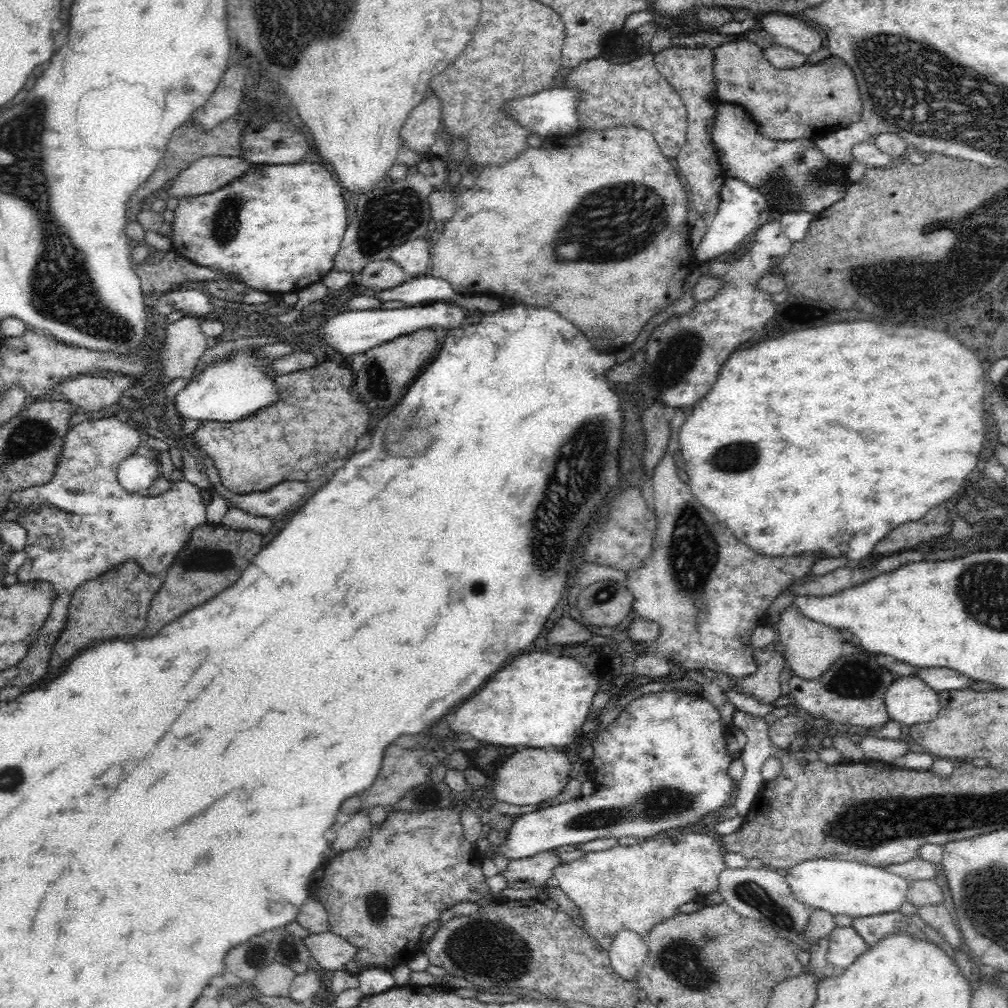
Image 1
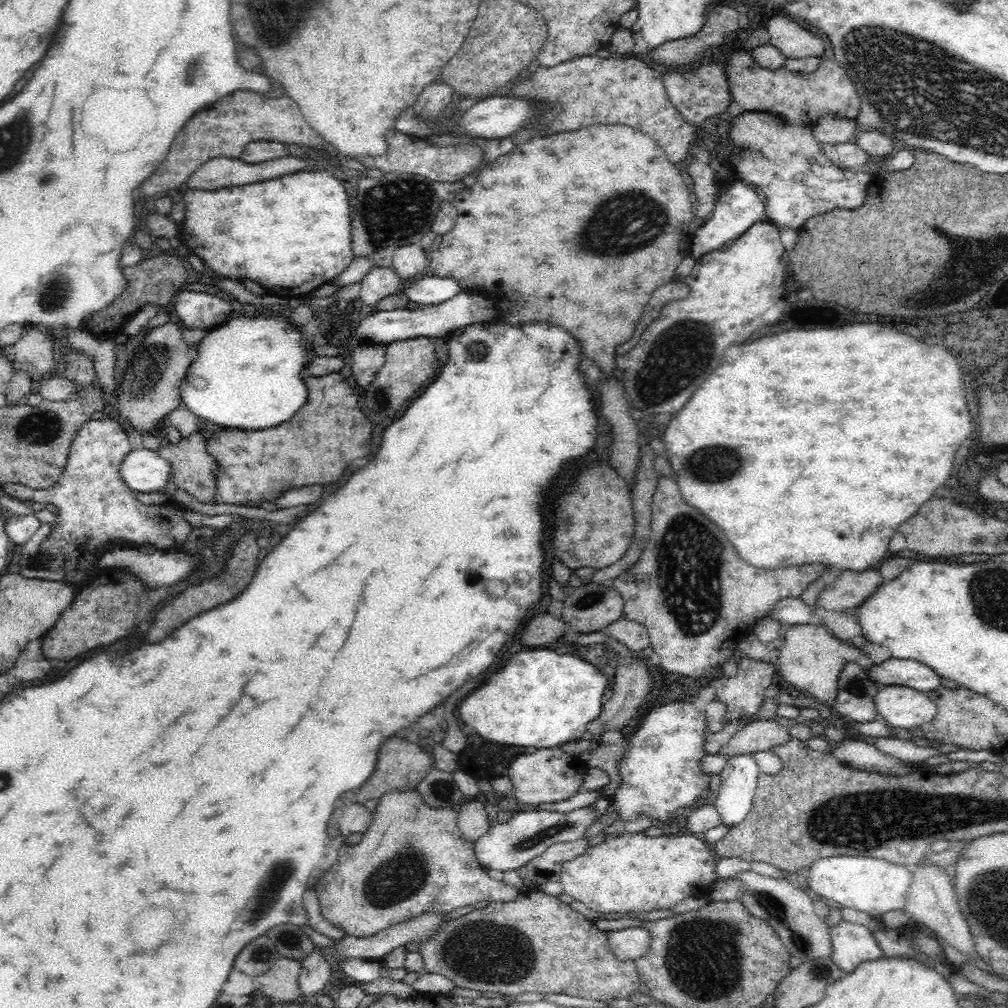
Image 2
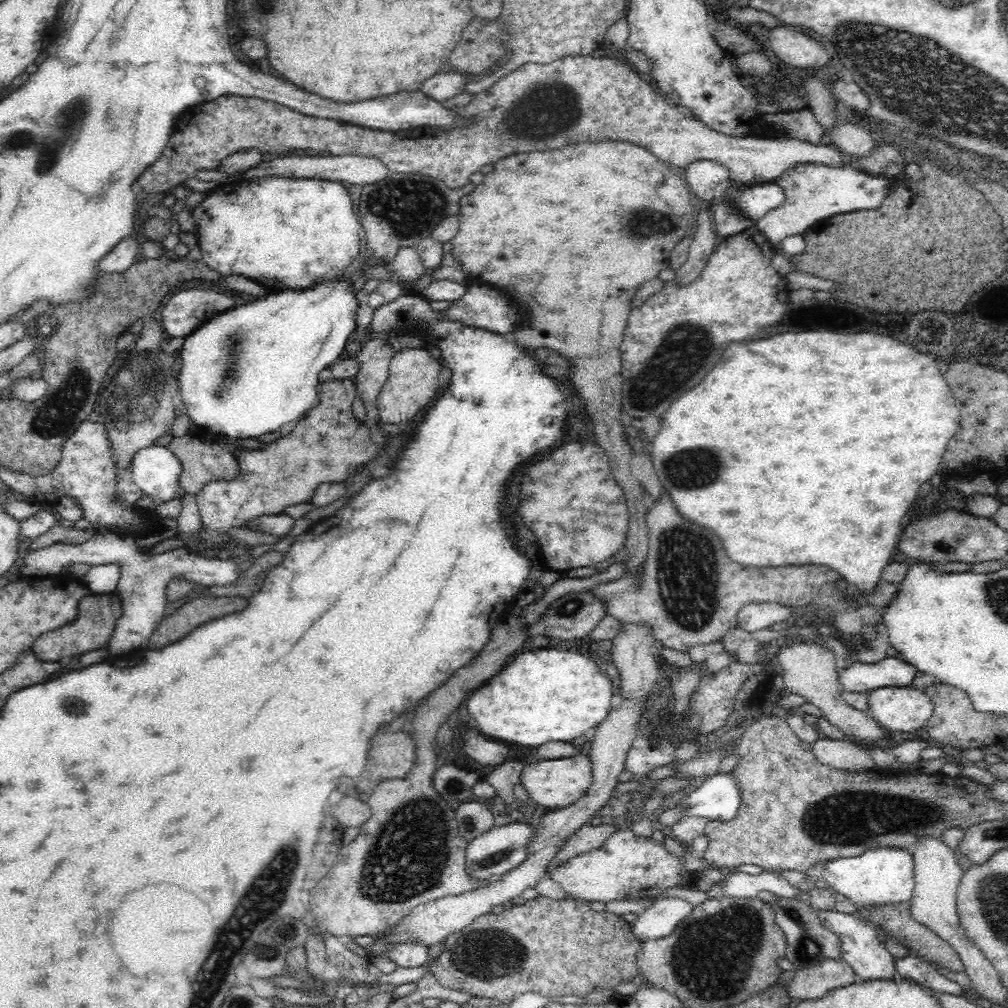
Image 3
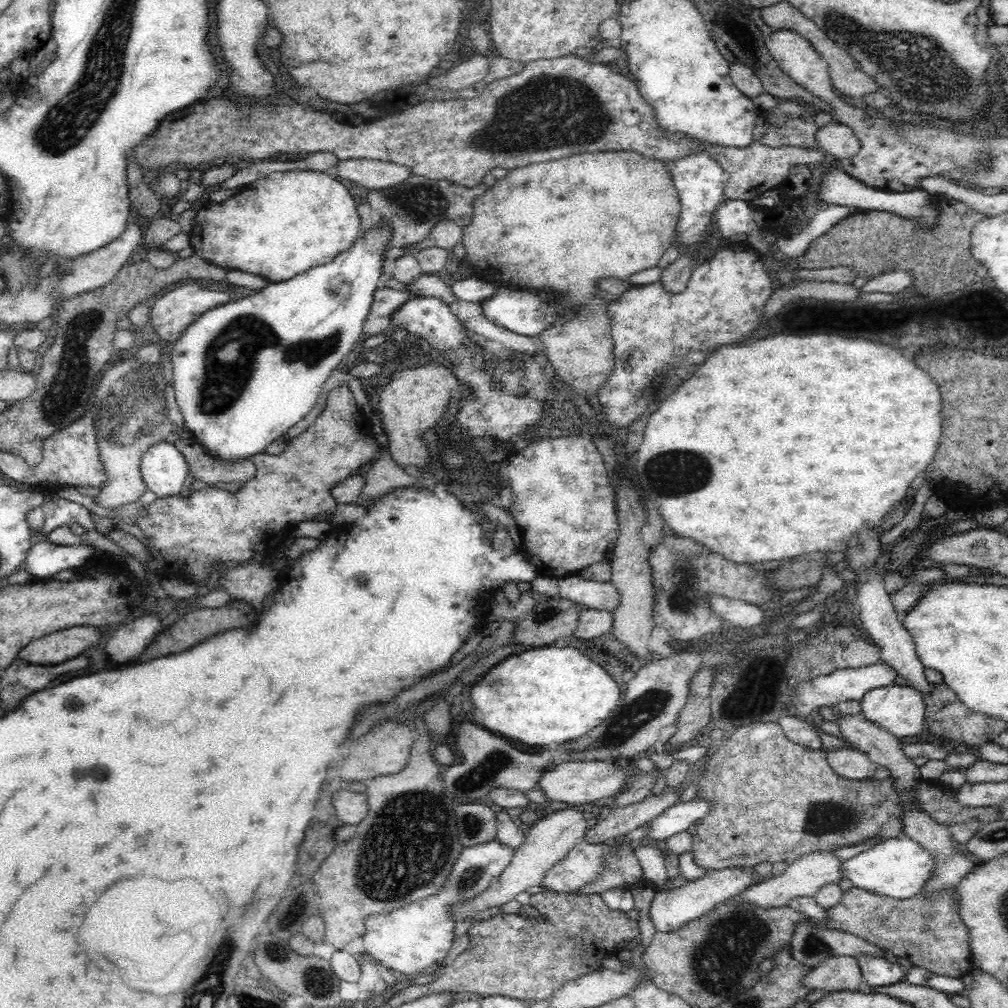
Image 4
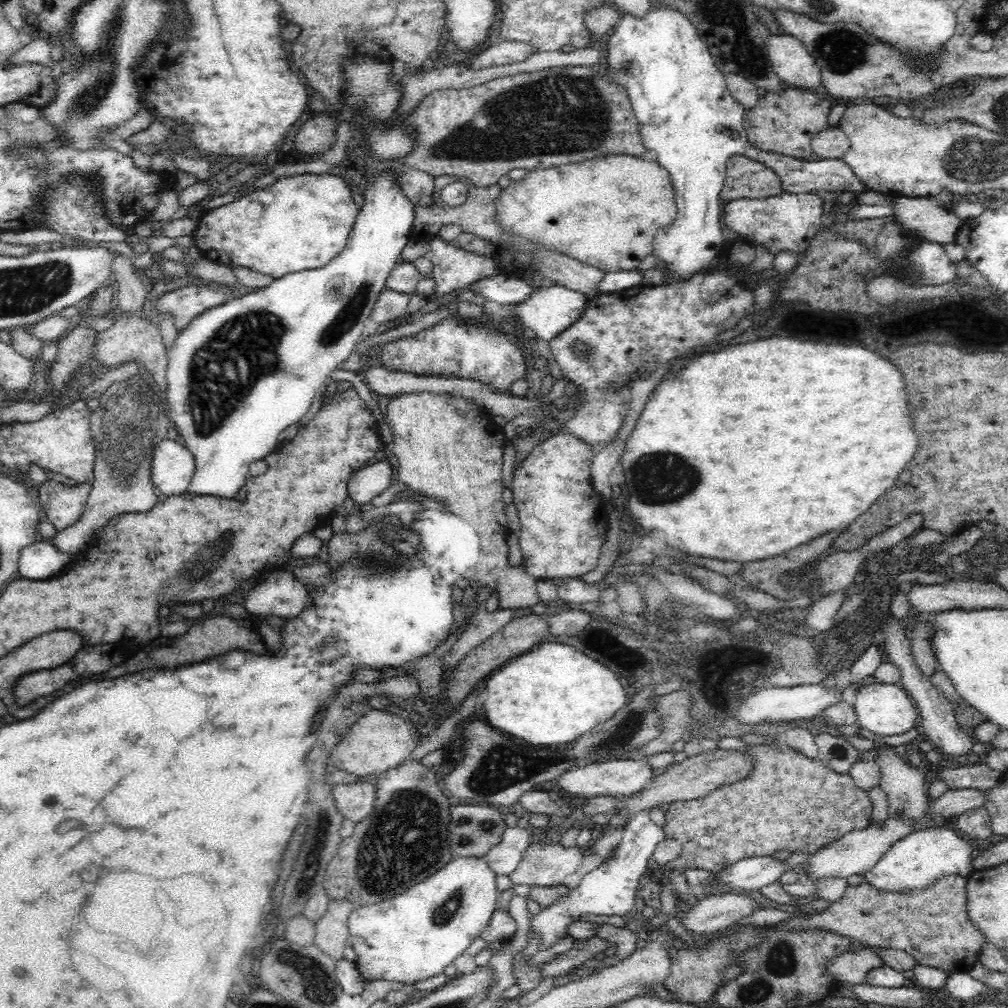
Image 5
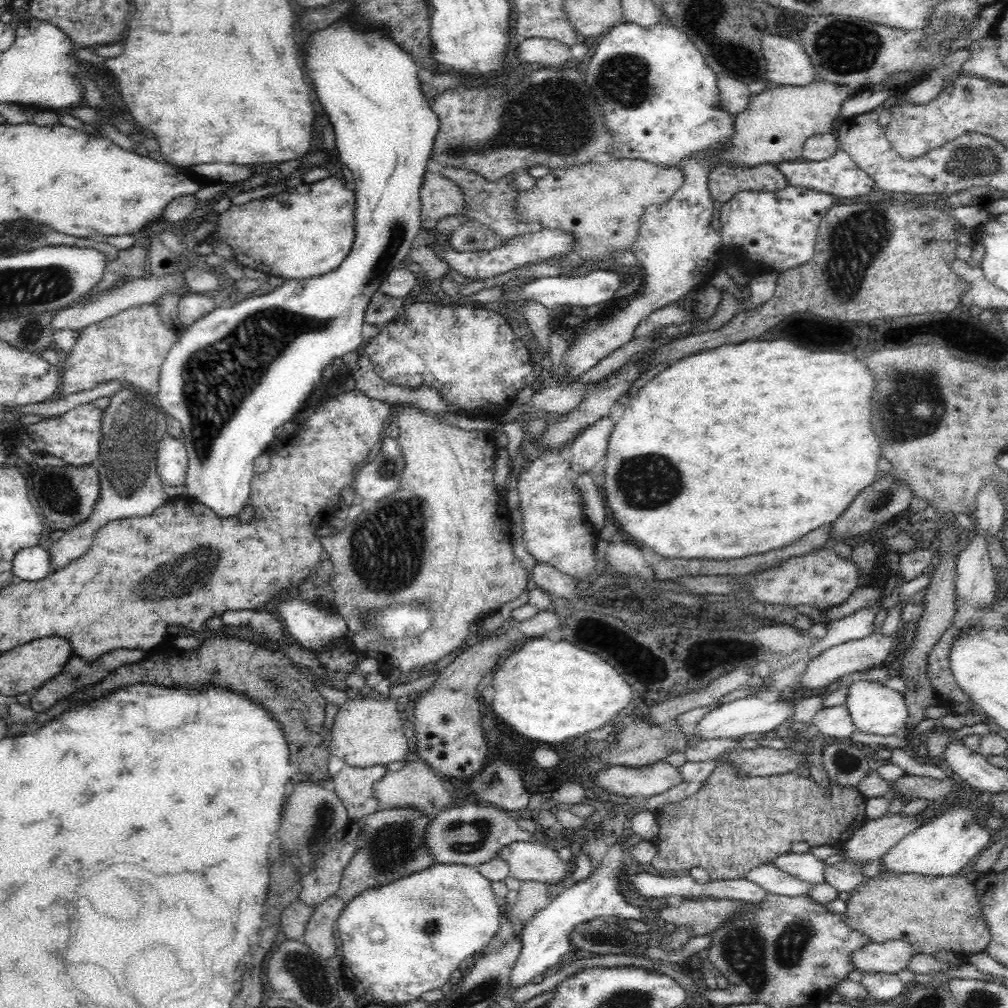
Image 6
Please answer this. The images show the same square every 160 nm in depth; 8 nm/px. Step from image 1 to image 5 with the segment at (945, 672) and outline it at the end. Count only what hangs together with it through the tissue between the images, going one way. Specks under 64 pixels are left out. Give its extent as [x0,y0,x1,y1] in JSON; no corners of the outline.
[737,674,878,724]

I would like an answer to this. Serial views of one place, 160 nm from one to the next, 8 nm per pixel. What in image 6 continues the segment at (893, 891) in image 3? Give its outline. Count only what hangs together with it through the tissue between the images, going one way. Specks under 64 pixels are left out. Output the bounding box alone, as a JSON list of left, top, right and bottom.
[880,808,988,877]

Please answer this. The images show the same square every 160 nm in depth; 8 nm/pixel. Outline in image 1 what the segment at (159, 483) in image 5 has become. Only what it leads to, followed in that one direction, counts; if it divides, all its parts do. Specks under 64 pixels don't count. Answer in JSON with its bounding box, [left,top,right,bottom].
[117,453,159,493]

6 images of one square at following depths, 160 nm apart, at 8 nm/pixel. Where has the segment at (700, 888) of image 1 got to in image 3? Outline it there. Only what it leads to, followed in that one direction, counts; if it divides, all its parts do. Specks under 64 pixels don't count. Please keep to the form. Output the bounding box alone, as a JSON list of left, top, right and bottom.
[549,828,694,904]

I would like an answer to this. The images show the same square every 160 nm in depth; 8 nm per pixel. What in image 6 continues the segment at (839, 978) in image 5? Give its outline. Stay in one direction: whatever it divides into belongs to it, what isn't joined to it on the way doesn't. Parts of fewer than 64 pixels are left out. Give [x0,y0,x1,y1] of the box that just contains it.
[852,939,917,974]

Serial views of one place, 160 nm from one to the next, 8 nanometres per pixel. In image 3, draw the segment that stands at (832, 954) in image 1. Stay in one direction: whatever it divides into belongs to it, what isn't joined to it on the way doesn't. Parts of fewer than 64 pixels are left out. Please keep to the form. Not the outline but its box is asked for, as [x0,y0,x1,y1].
[815,909,895,982]

